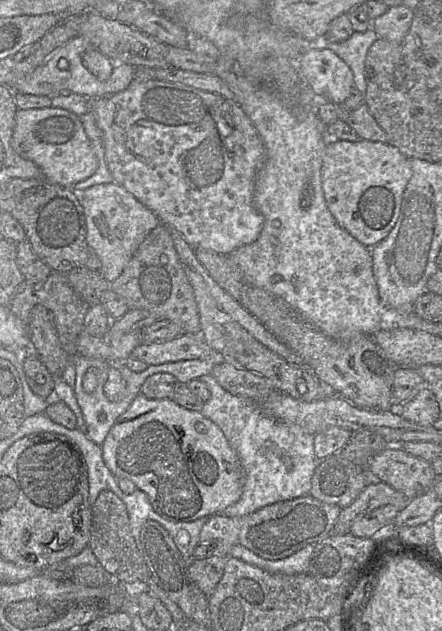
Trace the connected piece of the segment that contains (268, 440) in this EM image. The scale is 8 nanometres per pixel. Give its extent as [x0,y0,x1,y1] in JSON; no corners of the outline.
[197,375,320,516]

